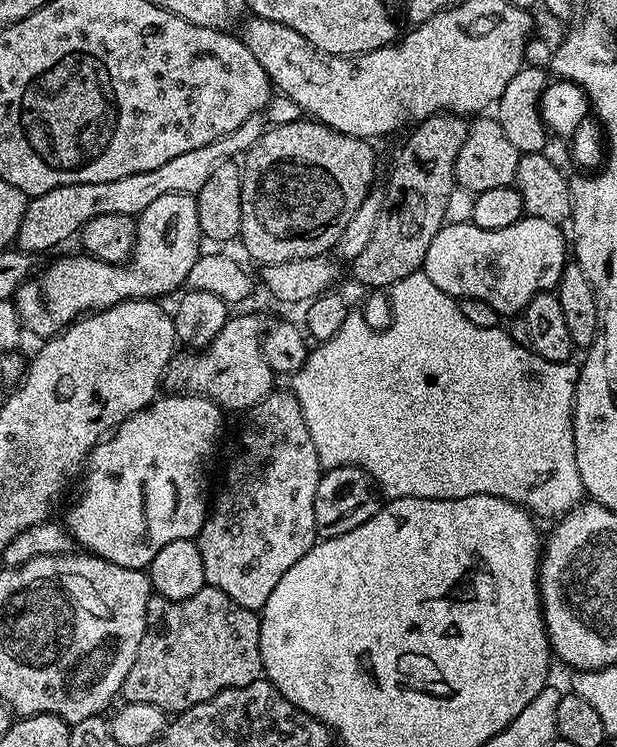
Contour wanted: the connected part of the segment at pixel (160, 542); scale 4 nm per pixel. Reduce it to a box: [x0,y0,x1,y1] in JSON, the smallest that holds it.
[66,394,220,569]

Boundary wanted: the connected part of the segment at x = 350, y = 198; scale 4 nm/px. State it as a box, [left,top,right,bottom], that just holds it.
[238,119,376,266]

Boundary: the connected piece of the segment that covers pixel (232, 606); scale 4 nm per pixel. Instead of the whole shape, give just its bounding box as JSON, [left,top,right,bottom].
[122,587,264,714]

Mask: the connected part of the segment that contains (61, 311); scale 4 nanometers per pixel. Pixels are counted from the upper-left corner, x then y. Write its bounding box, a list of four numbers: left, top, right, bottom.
[14,194,202,338]

